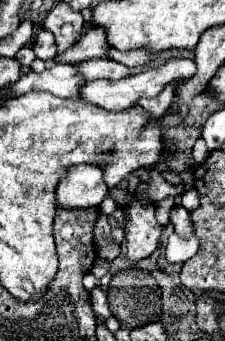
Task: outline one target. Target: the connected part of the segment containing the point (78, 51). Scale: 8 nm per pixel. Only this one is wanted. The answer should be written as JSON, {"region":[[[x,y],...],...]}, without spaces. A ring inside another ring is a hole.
{"region":[[[91,27],[69,49],[57,51],[55,61],[57,63],[81,63],[93,57],[105,57],[107,49],[109,47],[105,43],[105,31]]]}

